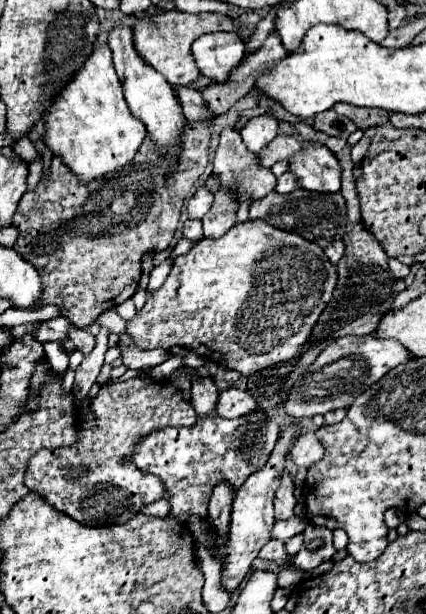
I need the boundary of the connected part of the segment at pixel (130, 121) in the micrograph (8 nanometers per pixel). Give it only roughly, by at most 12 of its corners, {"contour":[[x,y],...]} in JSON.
{"contour":[[107,44],[45,118],[81,180],[123,168],[147,130]]}

